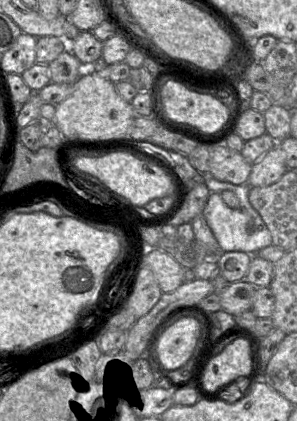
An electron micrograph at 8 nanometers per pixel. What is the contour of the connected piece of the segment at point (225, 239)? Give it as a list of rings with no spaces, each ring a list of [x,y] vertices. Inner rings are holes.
[[[205,176],[205,184],[211,192],[207,204],[203,210],[203,216],[216,238],[221,252],[239,251],[250,255],[256,255],[261,249],[272,245],[272,236],[261,218],[260,214],[249,202],[250,186],[246,184],[234,185],[228,182],[216,180],[211,176]],[[229,190],[234,192],[239,200],[239,208],[228,207],[221,198],[221,192]]]

